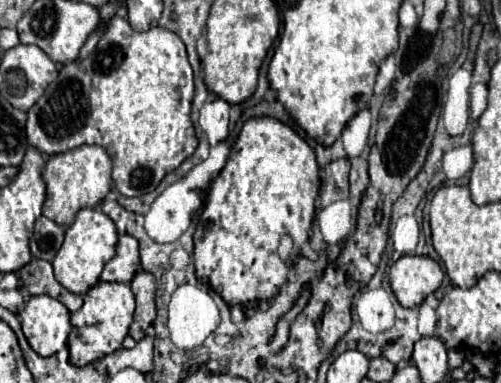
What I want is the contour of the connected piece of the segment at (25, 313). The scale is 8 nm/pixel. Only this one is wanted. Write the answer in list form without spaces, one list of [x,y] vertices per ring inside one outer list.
[[[46,294],[32,296],[18,316],[28,344],[40,356],[52,356],[66,346],[72,326],[70,312],[62,302]]]

